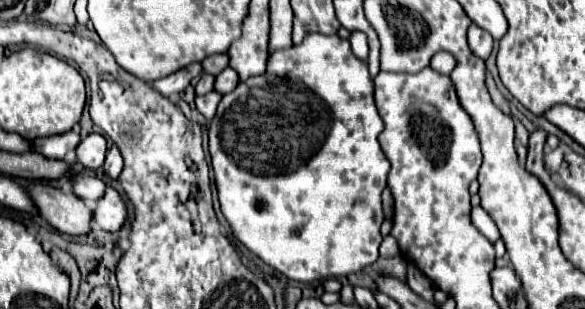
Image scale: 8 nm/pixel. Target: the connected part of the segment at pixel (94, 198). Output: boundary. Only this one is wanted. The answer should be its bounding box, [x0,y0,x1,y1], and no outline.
[72,177,106,209]

